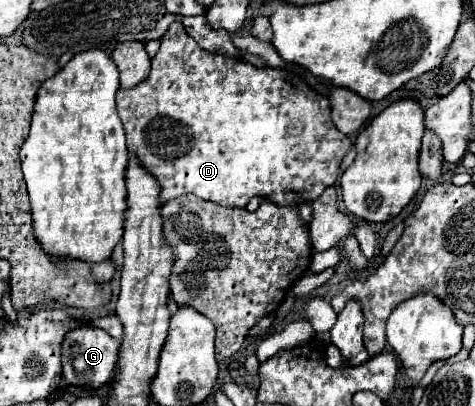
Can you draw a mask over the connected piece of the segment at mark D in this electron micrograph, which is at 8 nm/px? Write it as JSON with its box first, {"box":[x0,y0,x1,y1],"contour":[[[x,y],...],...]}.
{"box":[117,19,353,207],"contour":[[[179,19],[171,23],[167,33],[161,37],[161,47],[157,55],[151,59],[151,71],[145,81],[135,85],[133,89],[119,89],[117,91],[117,111],[123,121],[125,133],[127,133],[127,149],[129,153],[139,161],[139,165],[149,171],[159,187],[159,203],[167,203],[175,197],[193,193],[201,199],[219,203],[219,205],[229,205],[229,207],[245,207],[251,197],[265,197],[277,205],[301,205],[307,201],[317,199],[325,187],[333,185],[337,181],[337,169],[341,159],[347,155],[347,151],[353,147],[353,141],[343,135],[331,121],[331,105],[329,99],[321,93],[317,93],[313,87],[309,87],[303,77],[295,71],[285,71],[285,69],[271,69],[271,67],[253,67],[251,63],[245,63],[241,59],[229,59],[213,53],[205,53],[187,33],[185,27],[181,25]]]}

